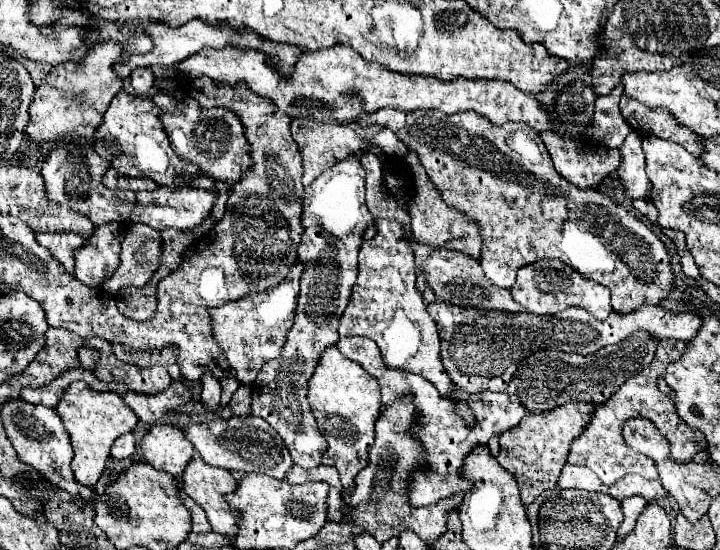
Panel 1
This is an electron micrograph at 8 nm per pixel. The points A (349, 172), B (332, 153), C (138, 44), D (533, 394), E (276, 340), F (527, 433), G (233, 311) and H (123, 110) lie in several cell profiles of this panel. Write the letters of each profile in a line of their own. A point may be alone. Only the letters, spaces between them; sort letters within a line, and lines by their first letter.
A
B
C
D
E G
F
H

